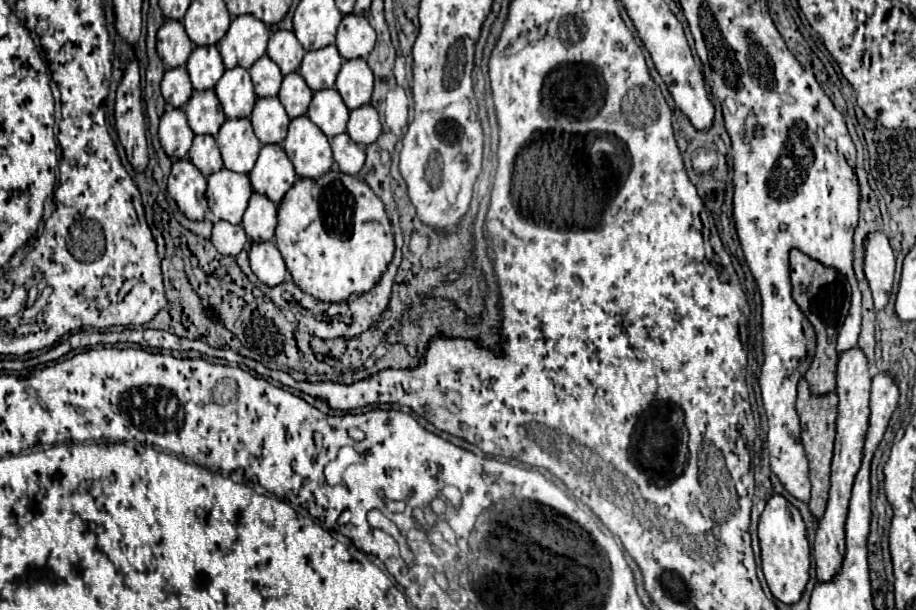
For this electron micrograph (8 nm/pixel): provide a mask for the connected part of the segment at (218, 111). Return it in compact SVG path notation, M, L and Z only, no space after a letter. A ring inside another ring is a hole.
M196 90L188 100L188 104L184 106L184 114L188 118L192 132L200 136L202 134L216 136L216 132L220 130L220 124L224 124L226 120L214 90L204 90L204 92Z

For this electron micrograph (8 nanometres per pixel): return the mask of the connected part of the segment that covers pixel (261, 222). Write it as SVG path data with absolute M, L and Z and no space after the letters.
M254 192L242 220L242 228L246 236L256 244L274 240L274 230L278 224L276 212L278 212L278 206L274 206L266 196Z

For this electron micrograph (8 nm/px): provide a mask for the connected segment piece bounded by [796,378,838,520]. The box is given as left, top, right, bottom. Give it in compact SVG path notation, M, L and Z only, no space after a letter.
M802 378L798 384L798 400L796 410L800 416L802 426L802 444L810 462L810 482L812 482L812 498L808 502L810 512L816 520L824 516L824 508L828 502L828 490L830 490L830 462L832 462L832 450L834 450L834 436L836 436L836 416L838 416L838 398L836 392L826 396L812 396L808 382Z

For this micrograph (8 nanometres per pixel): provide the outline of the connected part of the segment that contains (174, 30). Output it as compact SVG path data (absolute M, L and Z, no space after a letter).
M166 20L158 30L158 56L164 68L184 68L192 52L192 42L184 32L182 22Z

